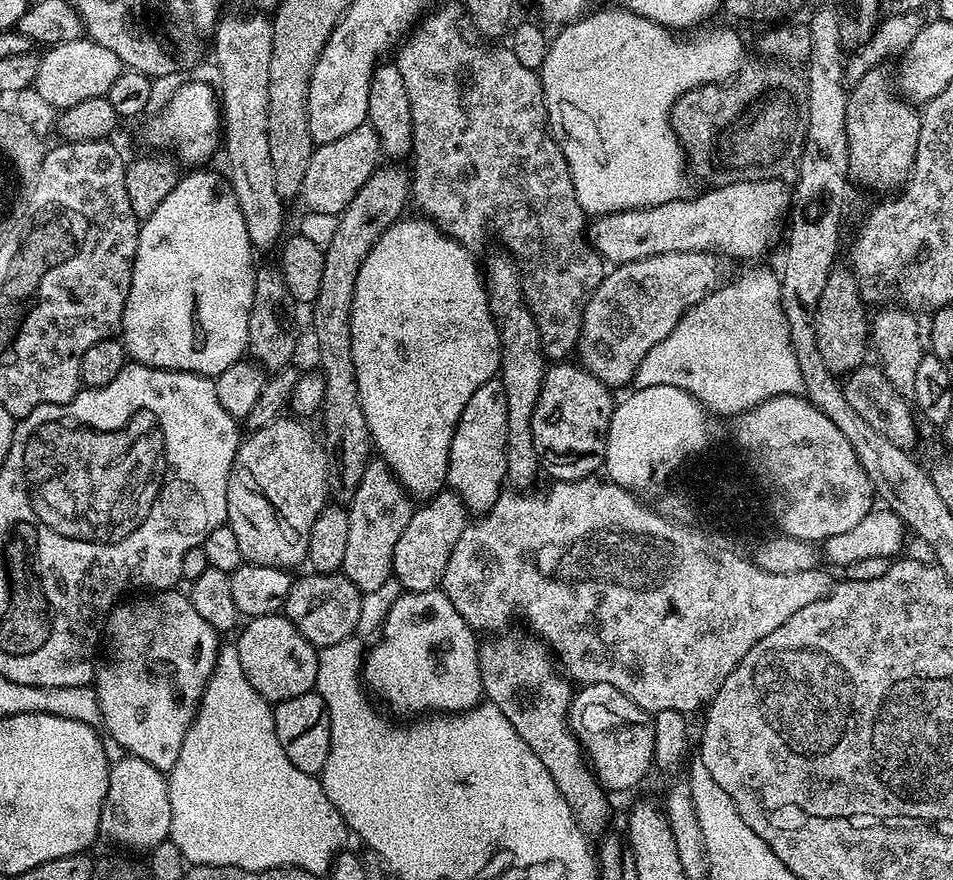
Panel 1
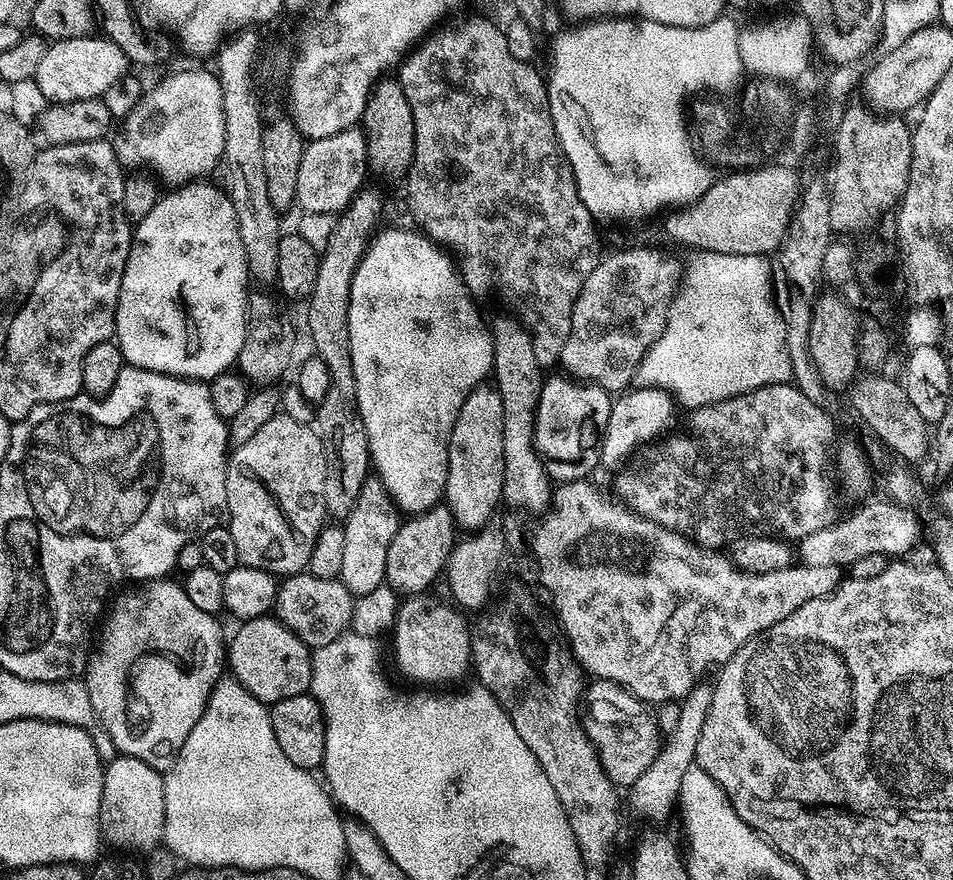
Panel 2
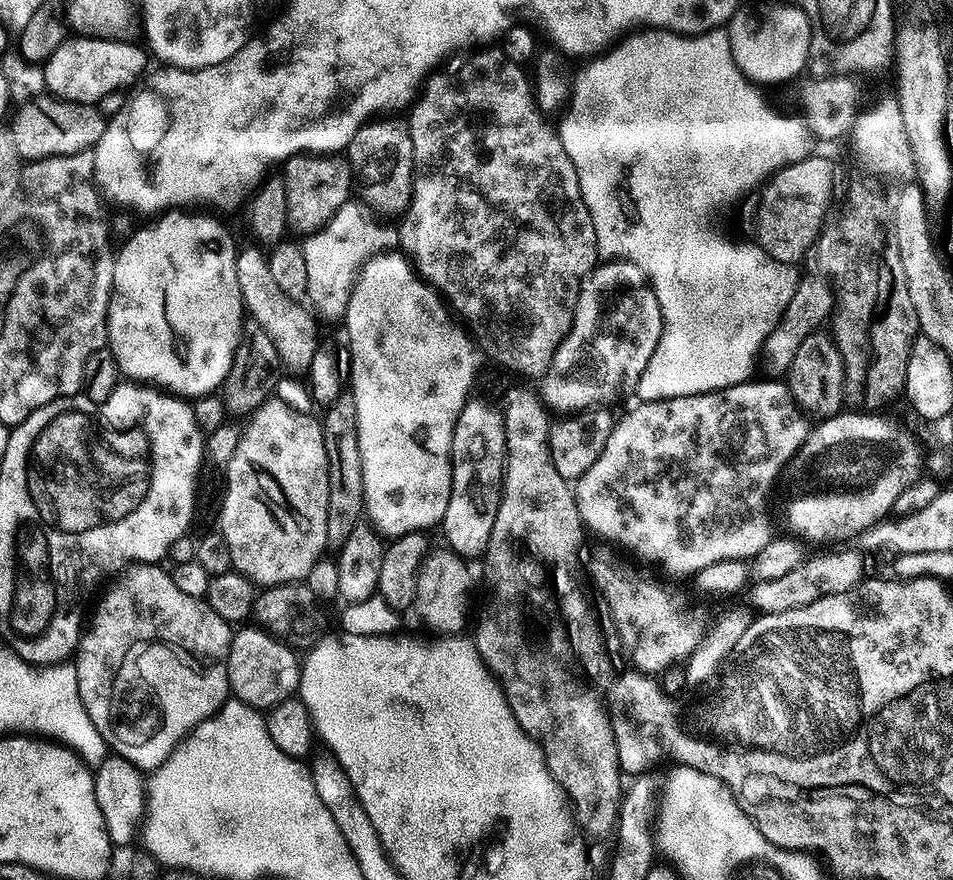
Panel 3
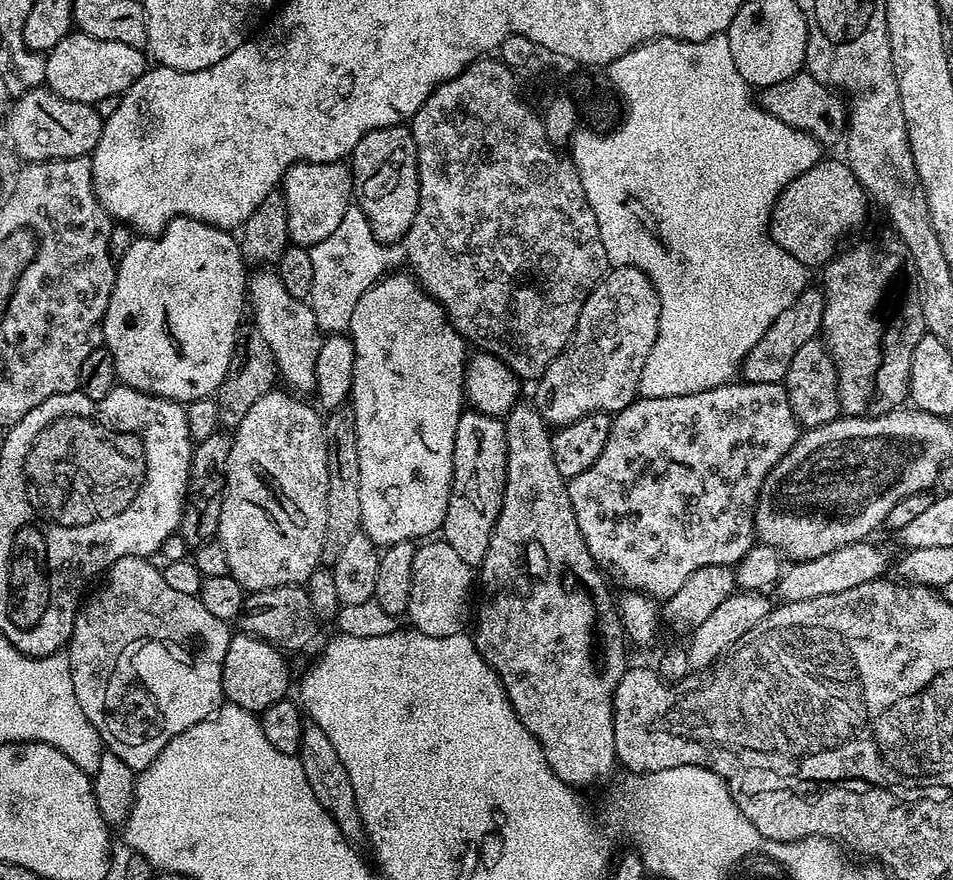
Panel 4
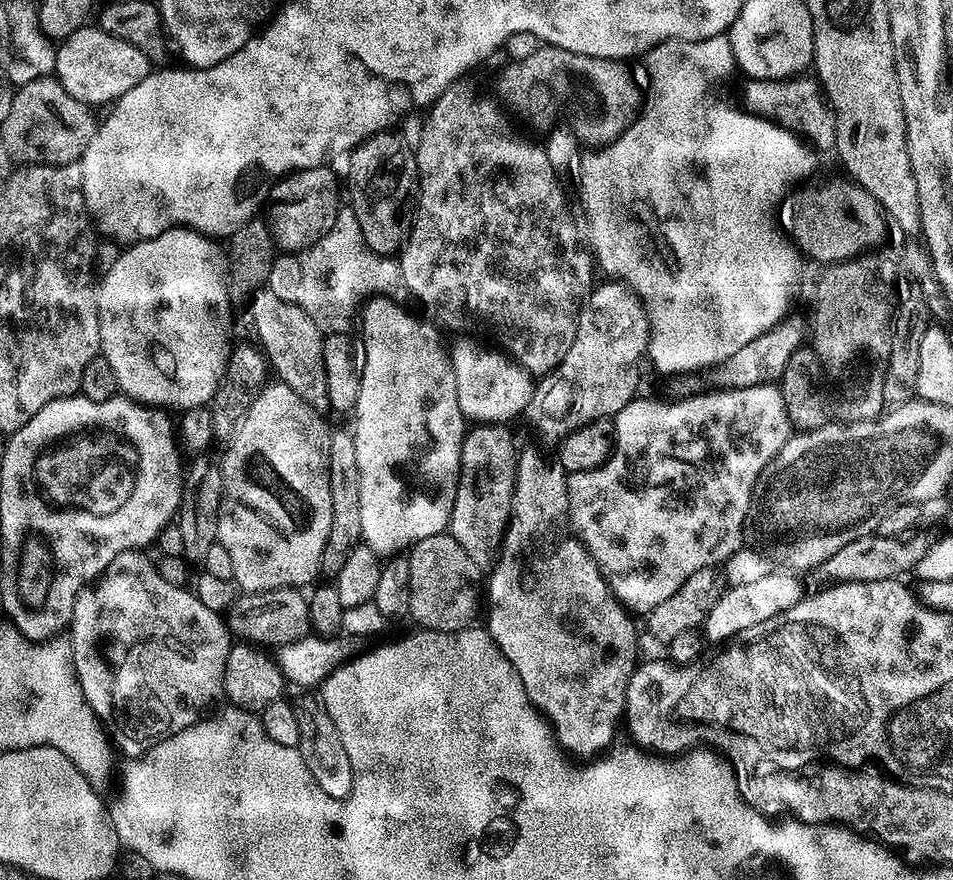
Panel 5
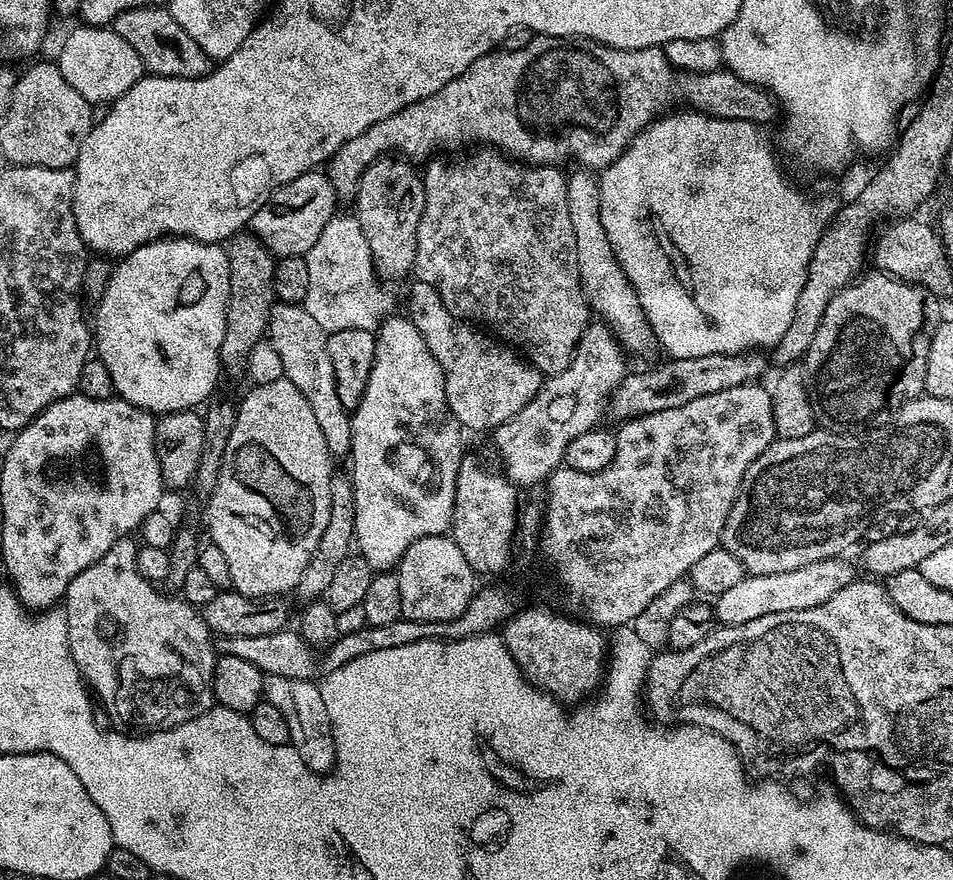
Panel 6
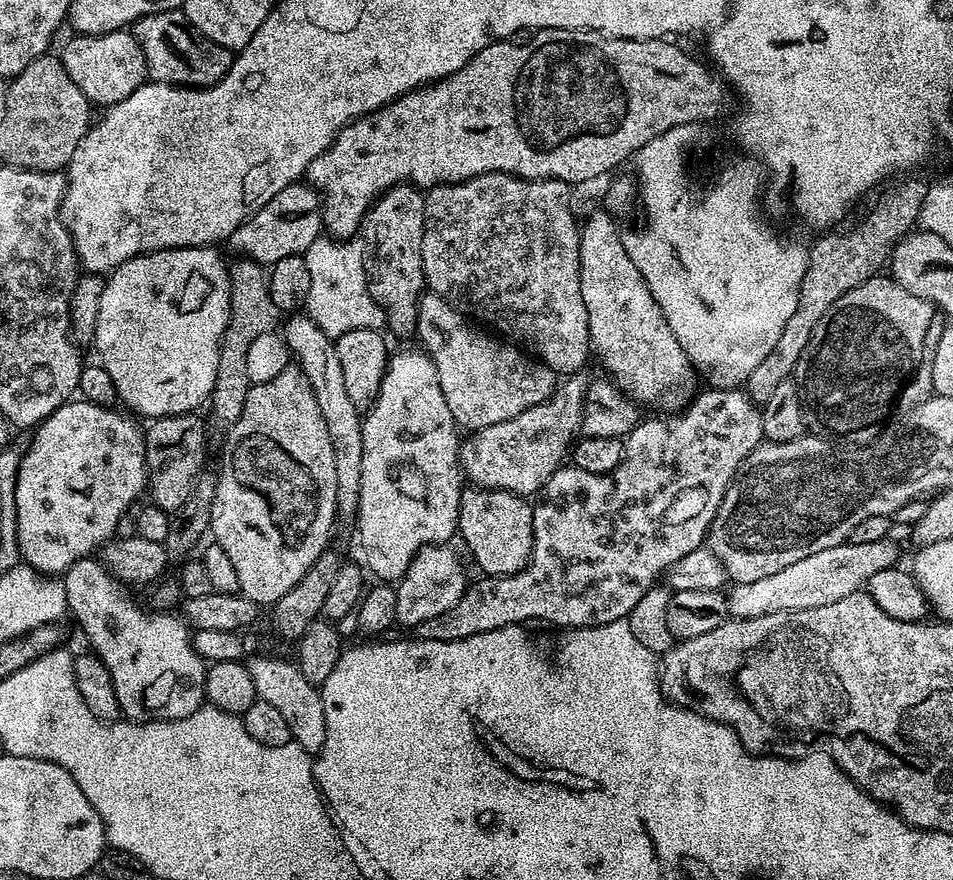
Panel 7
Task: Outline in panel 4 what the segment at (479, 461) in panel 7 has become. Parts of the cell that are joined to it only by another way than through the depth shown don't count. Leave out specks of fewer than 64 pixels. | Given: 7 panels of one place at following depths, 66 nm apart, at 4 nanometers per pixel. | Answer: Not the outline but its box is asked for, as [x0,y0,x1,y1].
[534,266,659,426]

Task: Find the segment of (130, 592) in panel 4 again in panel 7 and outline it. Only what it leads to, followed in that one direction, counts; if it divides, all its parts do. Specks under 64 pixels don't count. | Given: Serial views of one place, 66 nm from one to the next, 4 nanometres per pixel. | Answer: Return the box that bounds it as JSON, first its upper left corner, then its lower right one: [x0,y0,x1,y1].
[62,558,206,722]

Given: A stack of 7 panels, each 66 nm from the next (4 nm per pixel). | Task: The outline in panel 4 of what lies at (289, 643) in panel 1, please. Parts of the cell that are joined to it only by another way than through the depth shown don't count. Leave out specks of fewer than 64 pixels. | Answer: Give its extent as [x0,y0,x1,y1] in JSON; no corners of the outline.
[222,634,288,714]

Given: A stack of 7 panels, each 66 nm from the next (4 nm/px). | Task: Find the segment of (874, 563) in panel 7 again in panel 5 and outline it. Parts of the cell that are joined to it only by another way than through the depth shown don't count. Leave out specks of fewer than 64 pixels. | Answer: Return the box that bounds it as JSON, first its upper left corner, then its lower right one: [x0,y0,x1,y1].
[704,570,804,642]

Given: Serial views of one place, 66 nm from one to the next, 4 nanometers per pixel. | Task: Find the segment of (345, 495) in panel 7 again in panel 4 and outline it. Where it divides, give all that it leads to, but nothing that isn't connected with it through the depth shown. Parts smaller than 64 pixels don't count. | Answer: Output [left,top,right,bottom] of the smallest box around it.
[248,270,322,393]

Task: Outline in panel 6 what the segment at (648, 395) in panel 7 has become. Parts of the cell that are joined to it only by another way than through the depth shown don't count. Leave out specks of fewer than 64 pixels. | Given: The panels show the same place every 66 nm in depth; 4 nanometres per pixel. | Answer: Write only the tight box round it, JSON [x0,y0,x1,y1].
[567,171,654,353]

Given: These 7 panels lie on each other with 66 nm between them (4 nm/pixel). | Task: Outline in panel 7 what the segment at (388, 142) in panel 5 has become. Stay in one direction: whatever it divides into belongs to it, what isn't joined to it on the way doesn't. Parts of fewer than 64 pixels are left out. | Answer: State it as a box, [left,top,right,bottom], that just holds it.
[362,184,426,336]

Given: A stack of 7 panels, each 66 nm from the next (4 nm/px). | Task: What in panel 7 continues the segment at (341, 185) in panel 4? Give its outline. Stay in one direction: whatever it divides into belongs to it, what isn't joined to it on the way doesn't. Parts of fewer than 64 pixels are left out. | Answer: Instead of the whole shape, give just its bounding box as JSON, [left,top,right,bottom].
[227,182,322,266]

